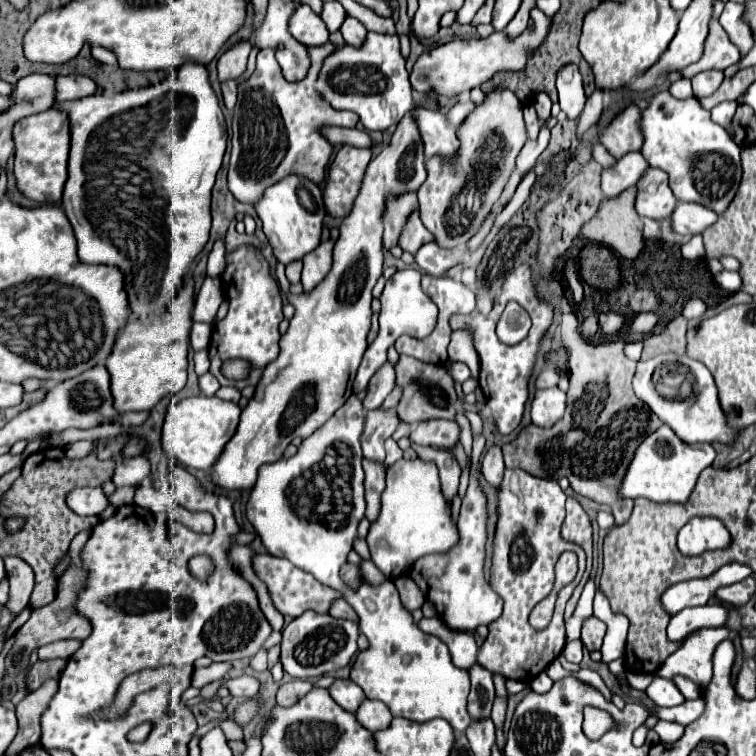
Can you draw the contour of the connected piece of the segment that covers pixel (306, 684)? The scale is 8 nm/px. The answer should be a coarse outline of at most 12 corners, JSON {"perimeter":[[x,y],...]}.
{"perimeter":[[294,679],[282,683],[276,701],[290,707],[310,689],[310,681]]}

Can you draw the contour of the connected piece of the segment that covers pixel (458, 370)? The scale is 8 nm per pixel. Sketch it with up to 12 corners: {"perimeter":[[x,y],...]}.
{"perimeter":[[458,363],[450,365],[448,373],[464,383],[470,379],[468,365]]}

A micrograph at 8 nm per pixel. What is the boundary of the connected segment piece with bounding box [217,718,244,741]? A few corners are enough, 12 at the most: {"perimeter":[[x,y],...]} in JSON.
{"perimeter":[[227,718],[219,721],[228,741],[244,739],[242,730]]}

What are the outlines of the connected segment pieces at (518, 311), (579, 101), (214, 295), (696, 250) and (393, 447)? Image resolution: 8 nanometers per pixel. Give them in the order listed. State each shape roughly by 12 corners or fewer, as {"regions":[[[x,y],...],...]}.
{"regions":[[[508,303],[496,327],[500,341],[516,345],[530,331],[528,313]],[[576,65],[558,71],[562,111],[576,119],[586,103]],[[206,277],[192,321],[214,323],[224,301],[220,279]],[[702,235],[682,245],[684,259],[704,257]],[[394,439],[386,441],[384,467],[402,459],[402,449]]]}

